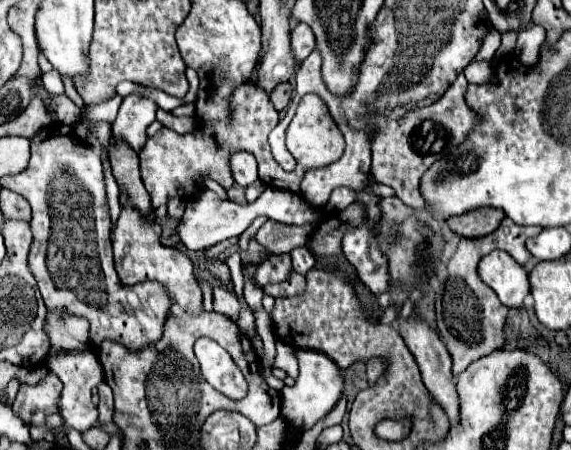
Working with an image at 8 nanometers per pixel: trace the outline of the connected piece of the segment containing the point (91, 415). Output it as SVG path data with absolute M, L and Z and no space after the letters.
M89 349L85 351L53 351L53 355L47 359L47 367L51 373L55 373L63 381L63 393L59 401L59 413L65 419L63 431L67 427L75 427L77 431L85 431L99 419L99 409L92 403L92 389L104 380L104 372L97 355Z

